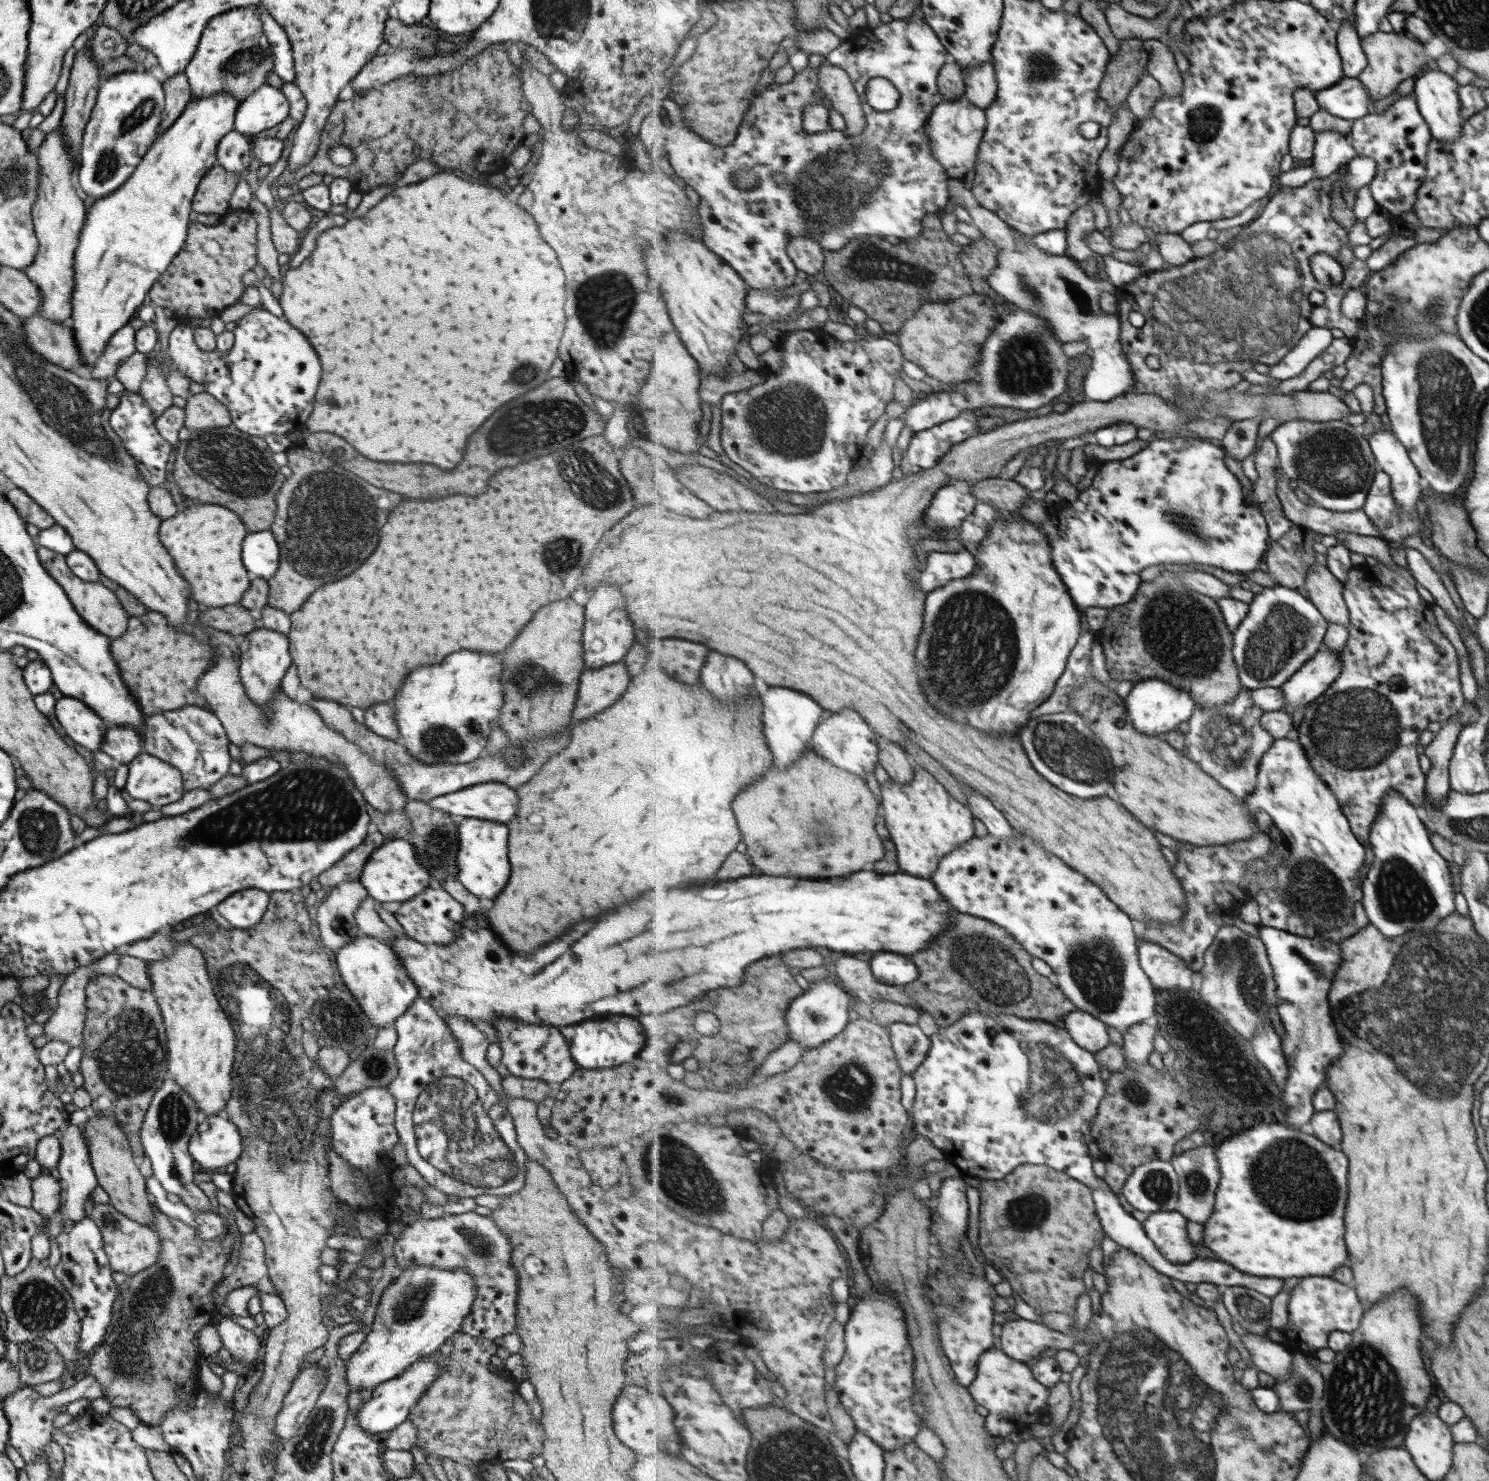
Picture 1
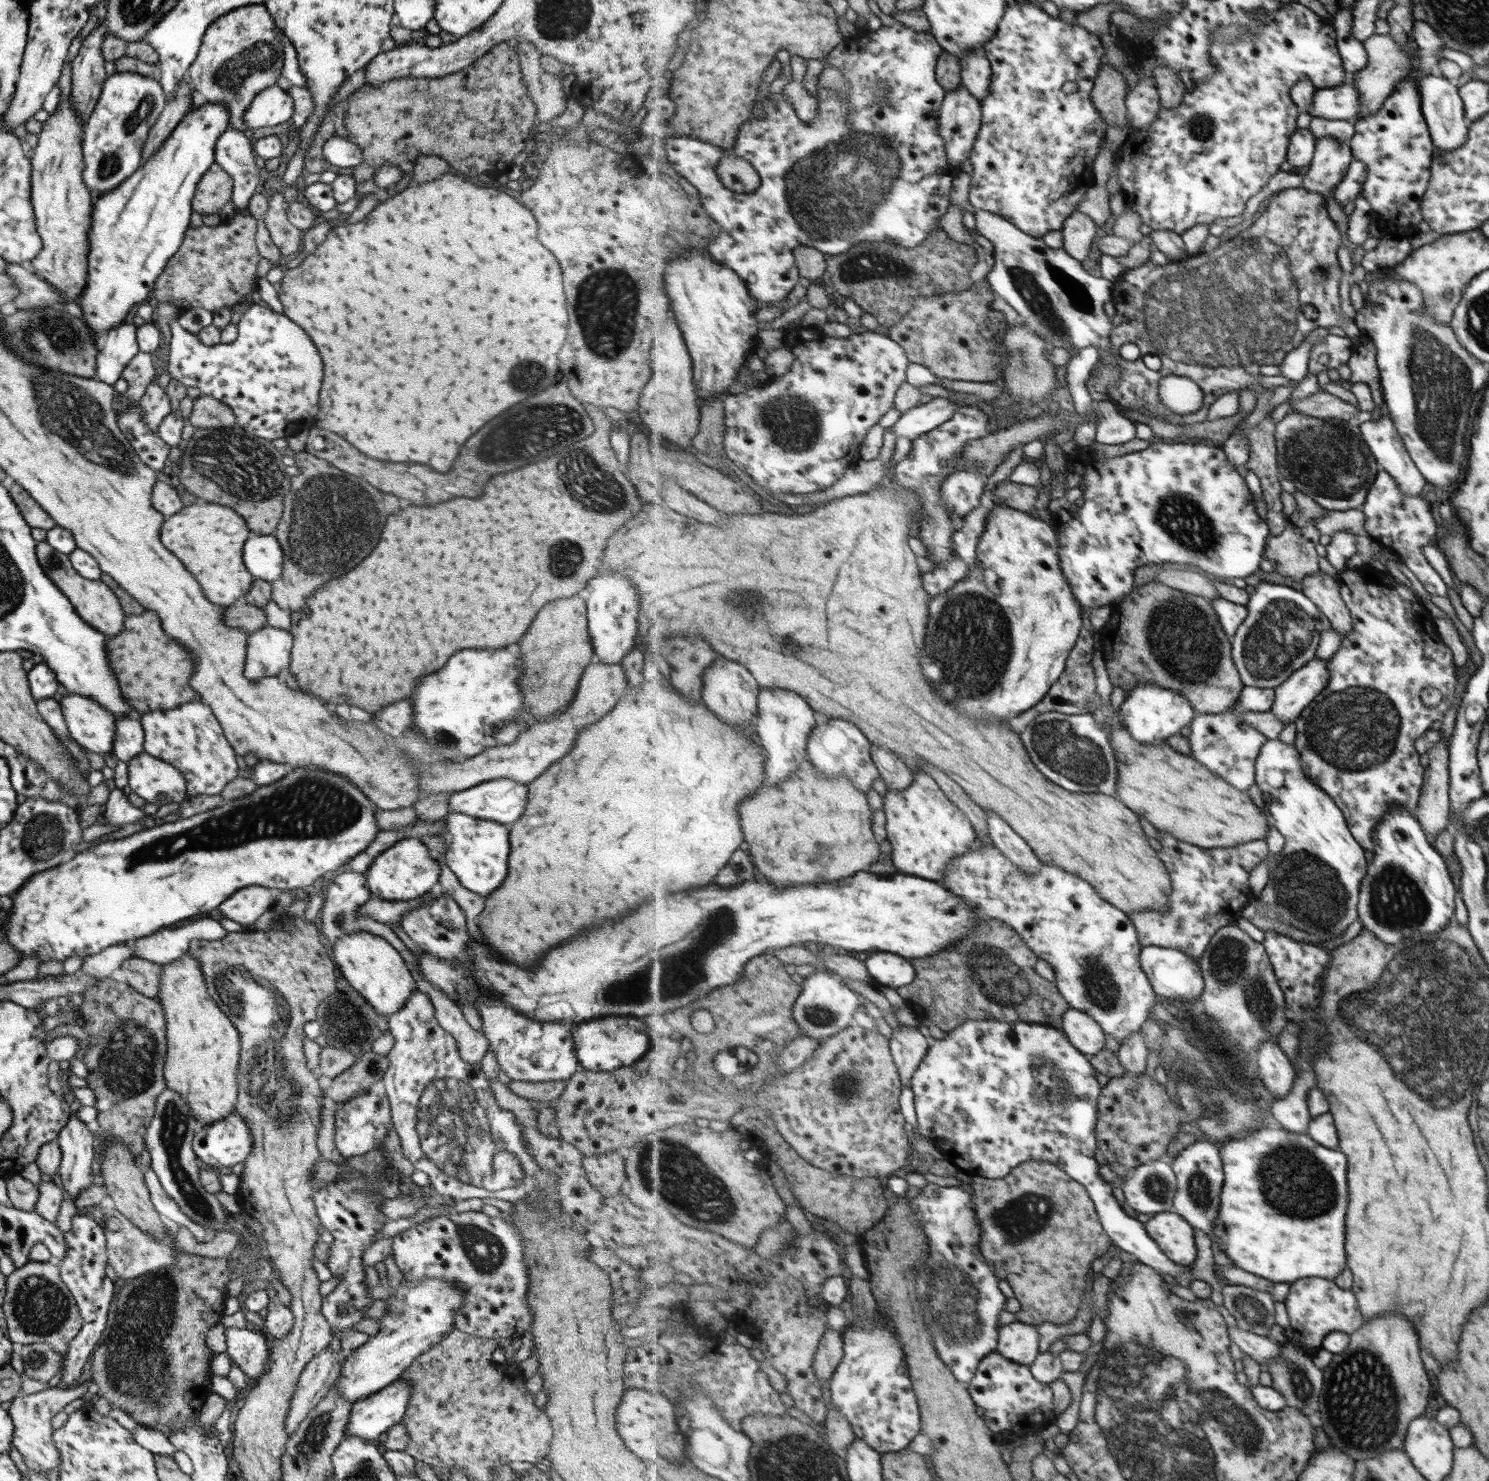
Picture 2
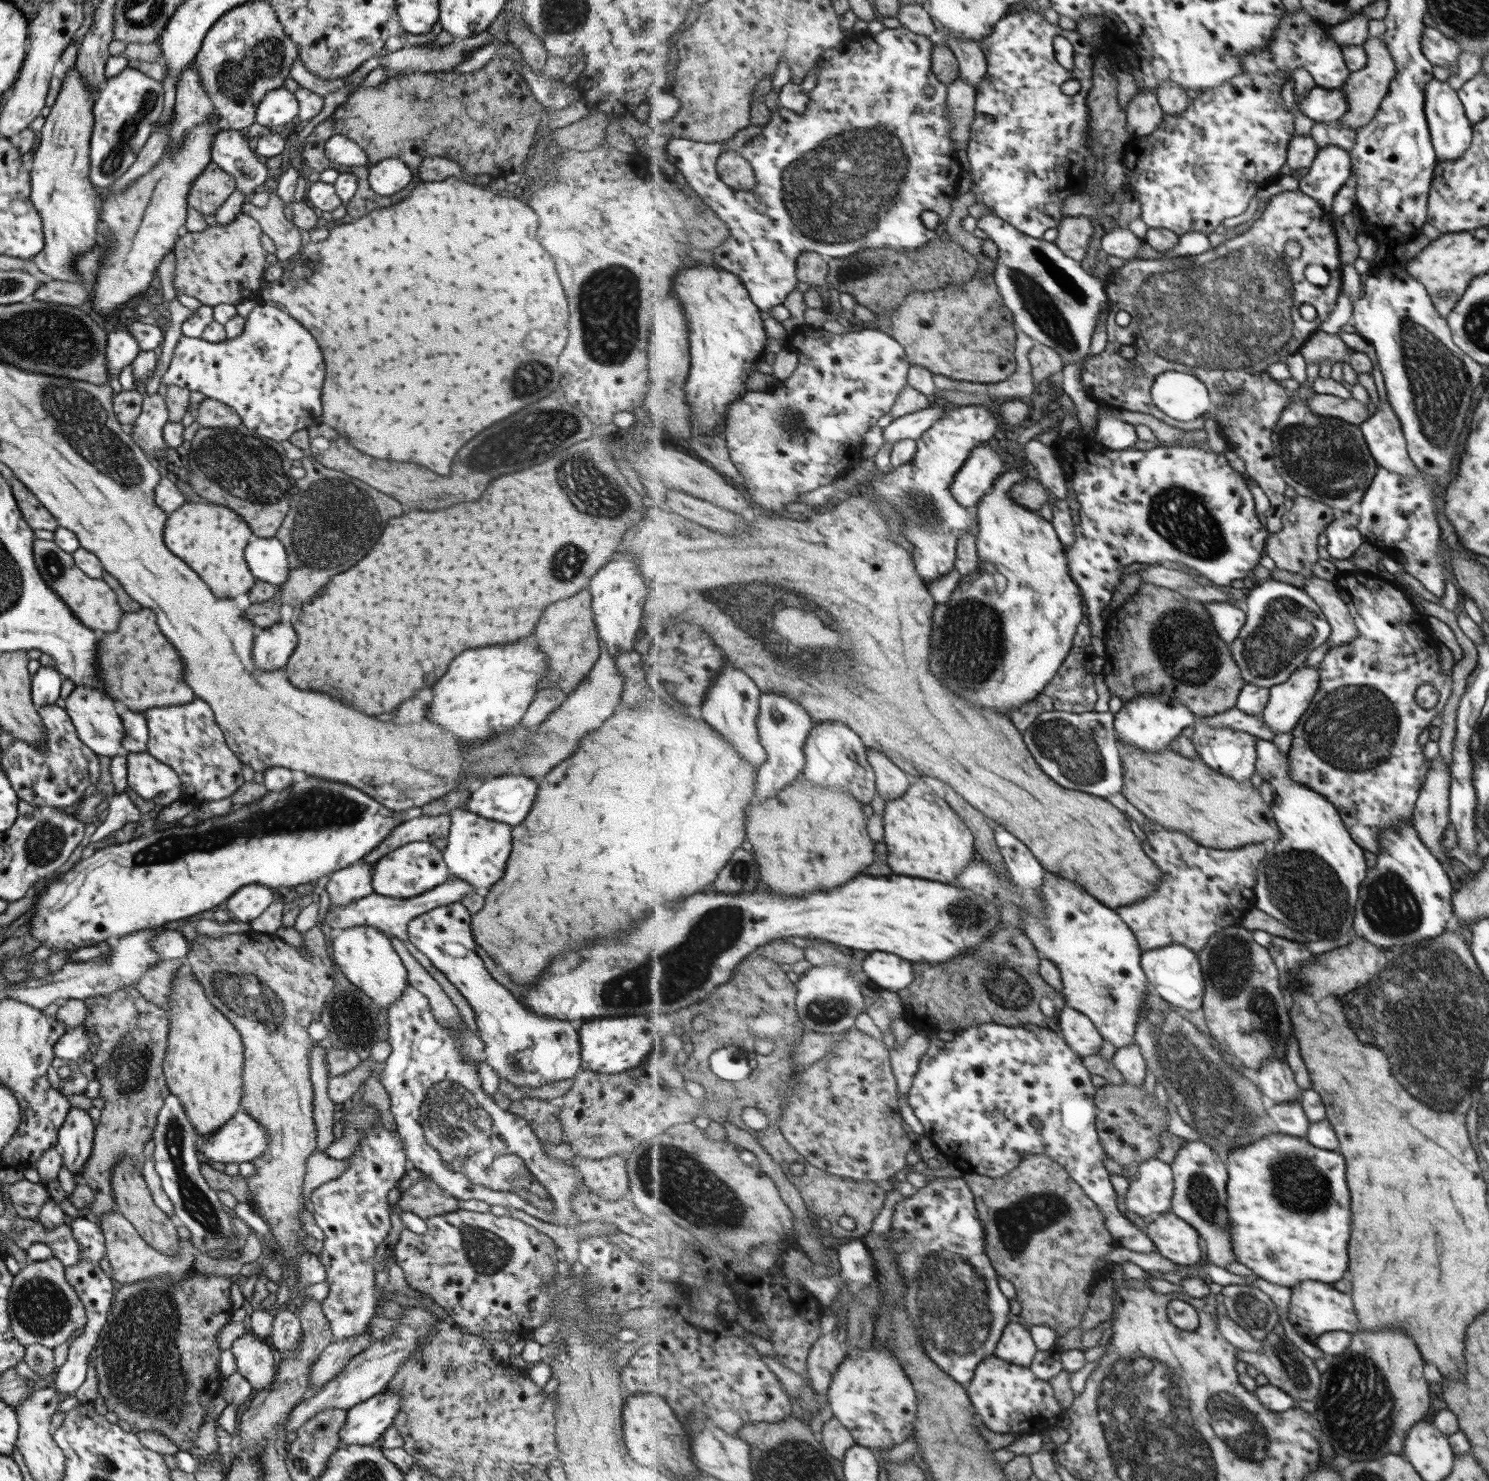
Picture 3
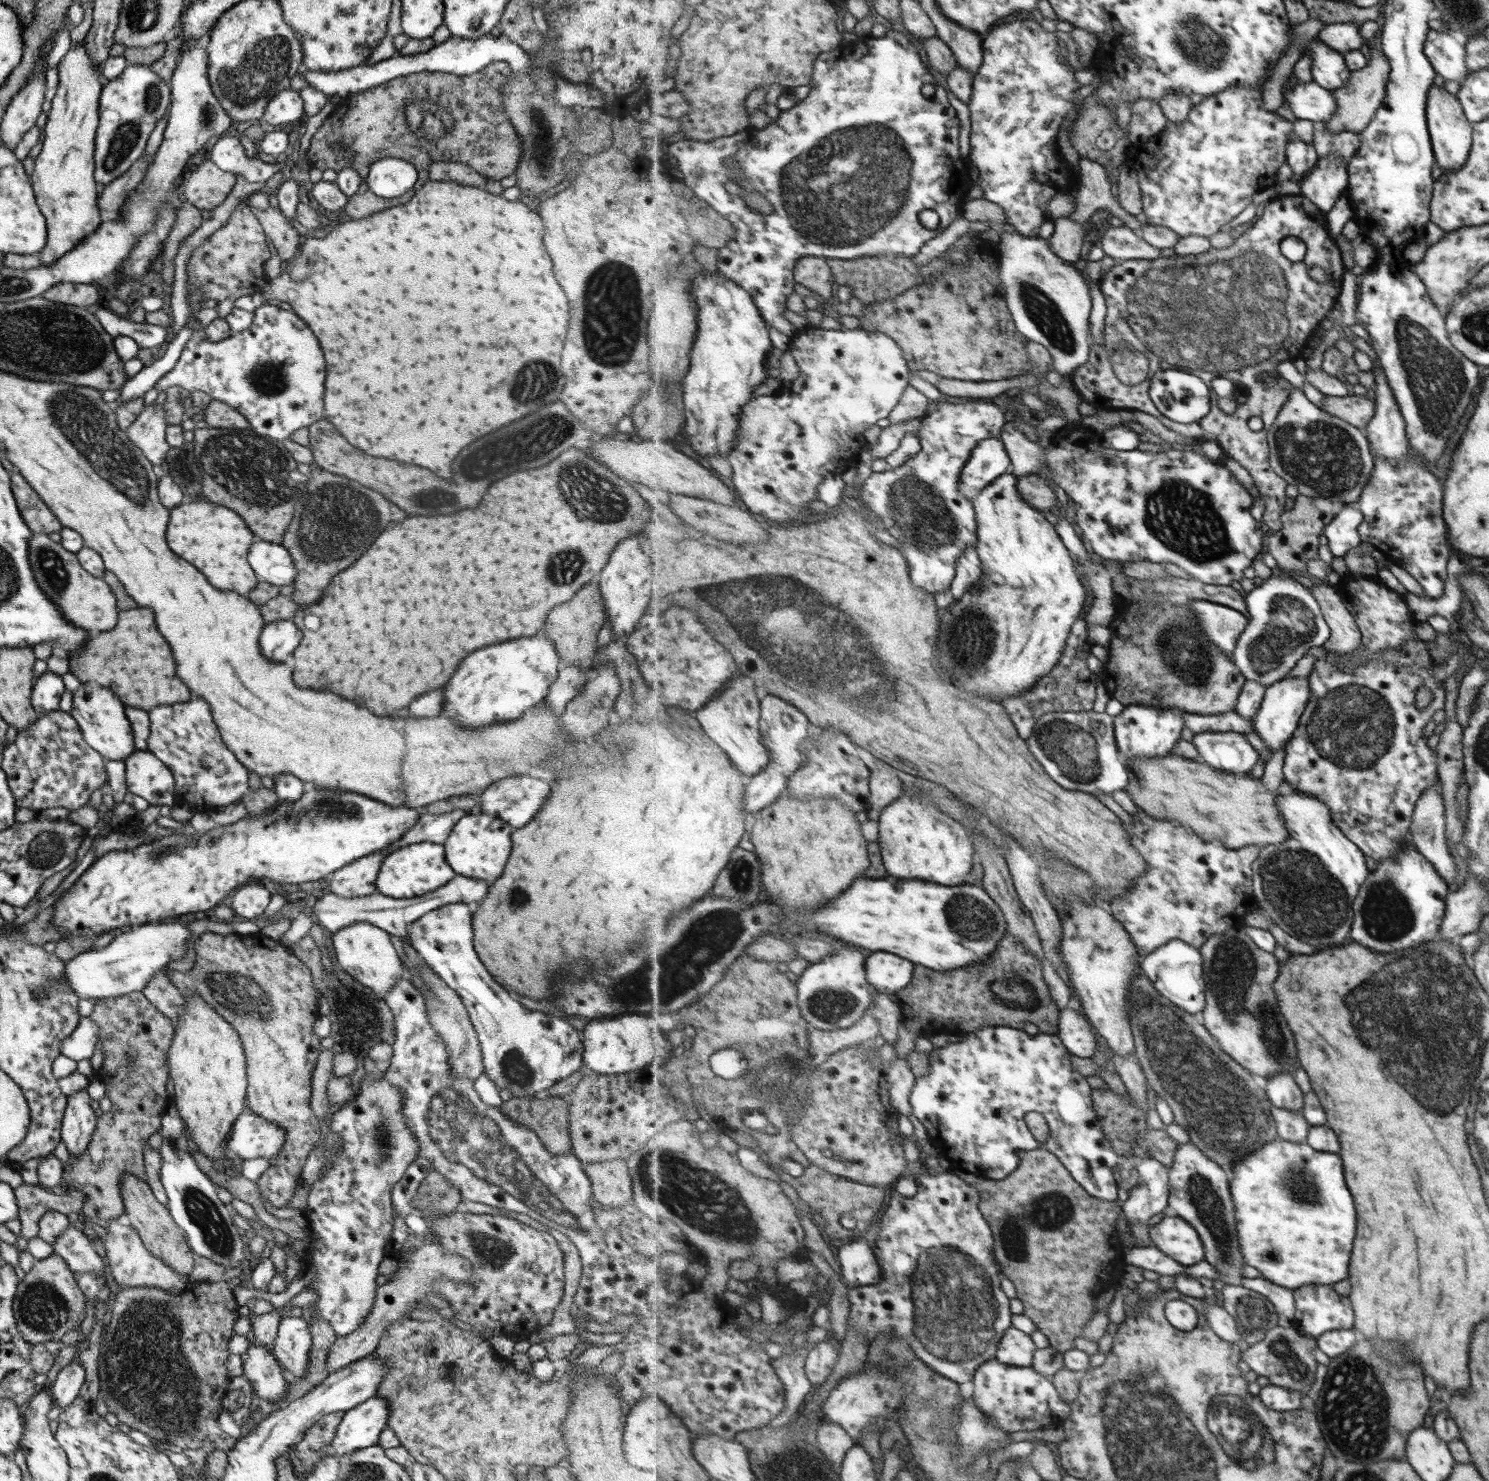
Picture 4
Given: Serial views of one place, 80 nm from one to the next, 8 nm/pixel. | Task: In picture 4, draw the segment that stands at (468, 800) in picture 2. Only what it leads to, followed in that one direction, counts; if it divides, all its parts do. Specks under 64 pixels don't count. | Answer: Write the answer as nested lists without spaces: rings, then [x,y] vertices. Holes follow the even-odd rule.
[[[520,774],[496,780],[496,784],[478,795],[476,807],[482,809],[483,814],[519,829],[538,816],[548,794],[550,786],[546,782]]]

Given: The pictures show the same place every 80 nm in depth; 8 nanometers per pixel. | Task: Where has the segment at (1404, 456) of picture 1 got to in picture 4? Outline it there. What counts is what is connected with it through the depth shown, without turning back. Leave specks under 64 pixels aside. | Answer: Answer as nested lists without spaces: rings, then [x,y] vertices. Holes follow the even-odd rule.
[[[1380,367],[1378,370],[1380,370],[1378,373],[1374,372],[1375,414],[1364,430],[1373,454],[1386,457],[1391,462],[1399,462],[1410,452],[1405,433],[1405,421],[1383,370]]]

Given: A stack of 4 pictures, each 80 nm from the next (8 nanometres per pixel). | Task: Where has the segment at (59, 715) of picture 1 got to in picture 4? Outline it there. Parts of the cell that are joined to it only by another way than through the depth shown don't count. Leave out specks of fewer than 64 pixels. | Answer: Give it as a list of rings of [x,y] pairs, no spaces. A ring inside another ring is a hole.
[[[81,683],[73,692],[72,709],[69,713],[78,723],[88,747],[97,750],[104,760],[125,761],[132,752],[136,752],[132,727],[124,712],[125,707],[119,696],[98,683]]]

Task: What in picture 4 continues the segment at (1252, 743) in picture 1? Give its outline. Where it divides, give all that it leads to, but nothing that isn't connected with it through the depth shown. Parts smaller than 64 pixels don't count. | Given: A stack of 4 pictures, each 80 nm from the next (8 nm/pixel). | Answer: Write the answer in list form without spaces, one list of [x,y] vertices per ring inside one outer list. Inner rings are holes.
[[[1206,731],[1197,733],[1193,741],[1205,763],[1226,773],[1248,776],[1261,760],[1259,750],[1239,732]]]

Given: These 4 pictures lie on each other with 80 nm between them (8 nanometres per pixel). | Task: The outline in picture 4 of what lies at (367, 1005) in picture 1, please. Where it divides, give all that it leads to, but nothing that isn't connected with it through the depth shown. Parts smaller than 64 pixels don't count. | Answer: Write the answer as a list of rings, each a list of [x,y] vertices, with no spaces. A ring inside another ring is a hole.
[[[354,922],[341,928],[338,932],[335,932],[332,937],[332,946],[336,953],[336,960],[342,970],[345,970],[354,980],[357,980],[360,984],[367,986],[375,996],[378,998],[385,998],[387,992],[391,988],[395,987],[395,984],[401,979],[406,977],[406,968],[404,962],[399,955],[399,950],[394,945],[394,939],[389,932],[378,928],[374,924],[369,922]]]

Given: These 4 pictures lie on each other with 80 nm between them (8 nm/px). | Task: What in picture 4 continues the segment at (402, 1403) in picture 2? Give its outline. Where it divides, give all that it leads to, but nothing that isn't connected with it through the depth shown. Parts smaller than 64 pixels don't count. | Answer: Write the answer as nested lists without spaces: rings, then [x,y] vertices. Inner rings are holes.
[[[374,1396],[345,1411],[338,1425],[335,1439],[323,1451],[325,1456],[347,1455],[379,1444],[380,1433],[387,1426],[389,1404]]]

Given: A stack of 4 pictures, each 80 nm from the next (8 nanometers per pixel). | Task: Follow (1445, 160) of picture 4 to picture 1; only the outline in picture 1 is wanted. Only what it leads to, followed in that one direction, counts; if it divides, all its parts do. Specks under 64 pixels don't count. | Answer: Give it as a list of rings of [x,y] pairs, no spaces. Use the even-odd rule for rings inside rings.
[[[1427,70],[1416,78],[1414,83],[1414,98],[1422,118],[1428,123],[1432,138],[1437,141],[1451,143],[1459,138],[1463,132],[1462,101],[1458,100],[1458,84],[1440,70]]]

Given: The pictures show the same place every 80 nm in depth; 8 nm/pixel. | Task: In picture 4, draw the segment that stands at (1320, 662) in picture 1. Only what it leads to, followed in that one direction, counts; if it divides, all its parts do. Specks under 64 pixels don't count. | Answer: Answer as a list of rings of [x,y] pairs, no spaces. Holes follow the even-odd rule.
[[[1288,676],[1283,681],[1267,687],[1267,695],[1258,715],[1254,720],[1258,733],[1268,744],[1268,752],[1274,755],[1282,746],[1287,750],[1288,744],[1295,738],[1295,732],[1300,728],[1304,713],[1312,698],[1312,683],[1310,677]]]

